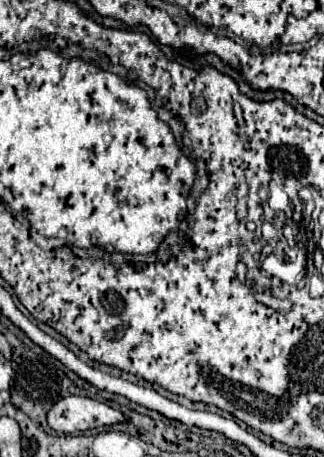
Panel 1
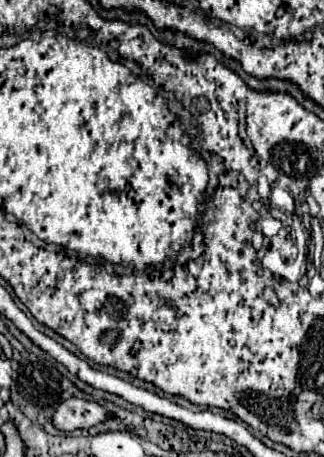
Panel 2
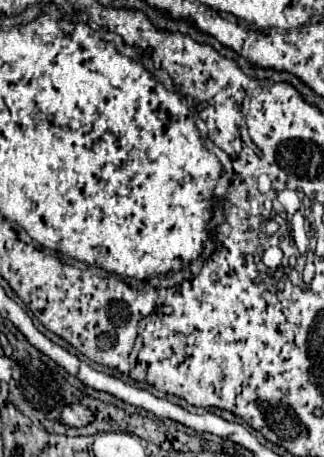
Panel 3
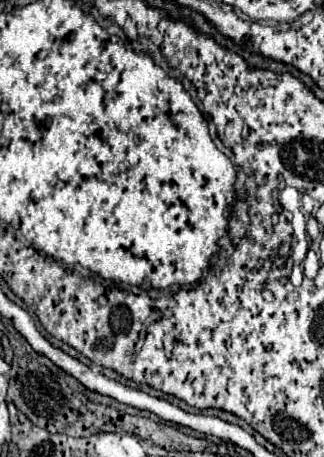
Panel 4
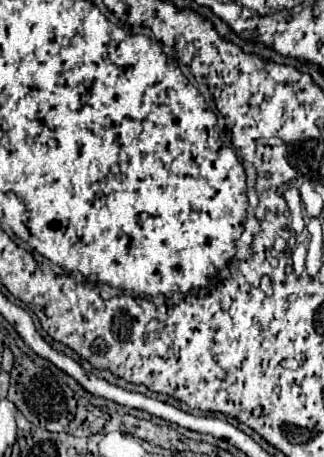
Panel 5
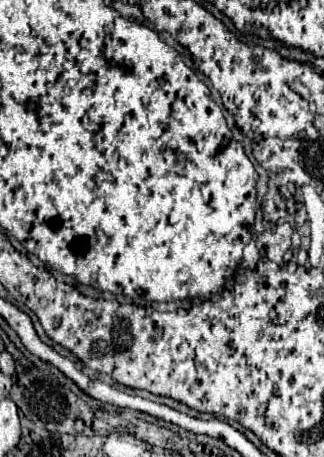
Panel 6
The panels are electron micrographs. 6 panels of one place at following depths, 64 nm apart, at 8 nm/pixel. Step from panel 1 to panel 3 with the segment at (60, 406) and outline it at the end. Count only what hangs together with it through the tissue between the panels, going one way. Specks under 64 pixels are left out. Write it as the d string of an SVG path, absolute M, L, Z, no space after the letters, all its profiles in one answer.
M78 404L66 406L62 412L62 422L68 426L86 426L92 420L94 420L94 412L90 408L84 408Z

